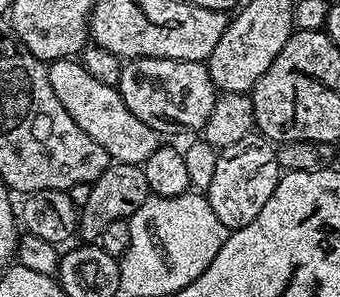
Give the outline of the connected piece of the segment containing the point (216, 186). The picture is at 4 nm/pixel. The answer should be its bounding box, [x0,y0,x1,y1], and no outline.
[208,133,279,229]

